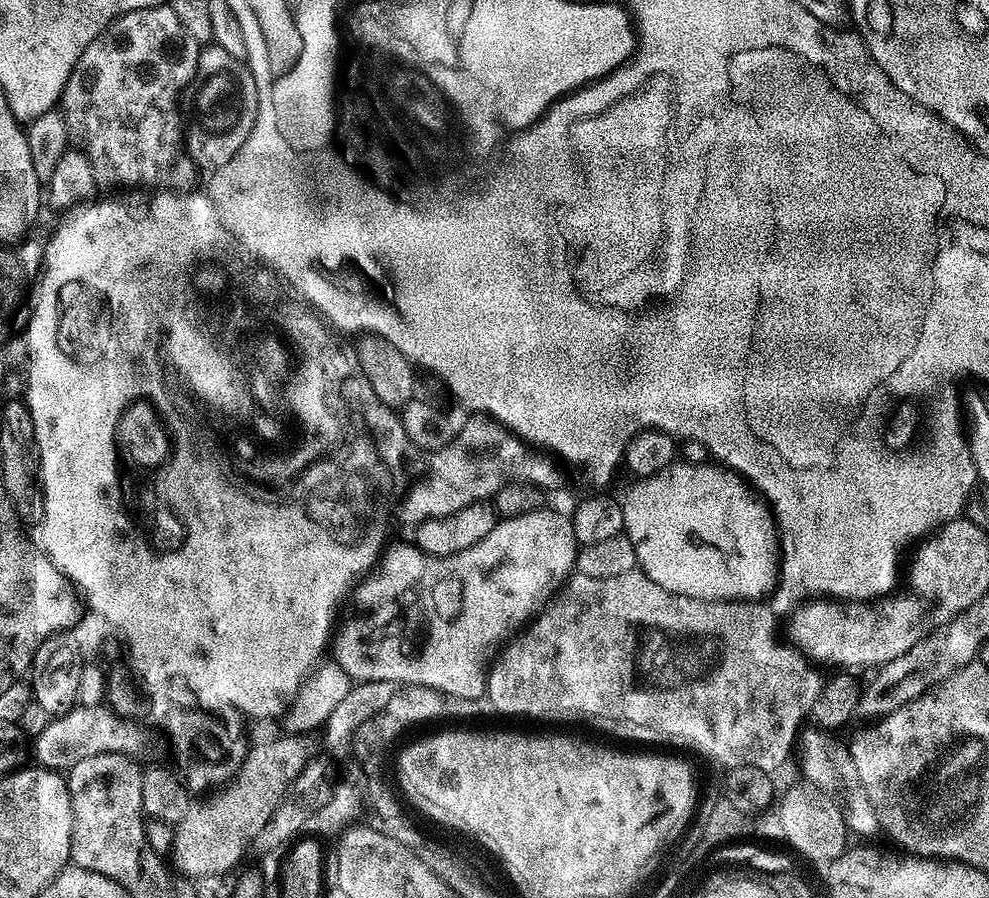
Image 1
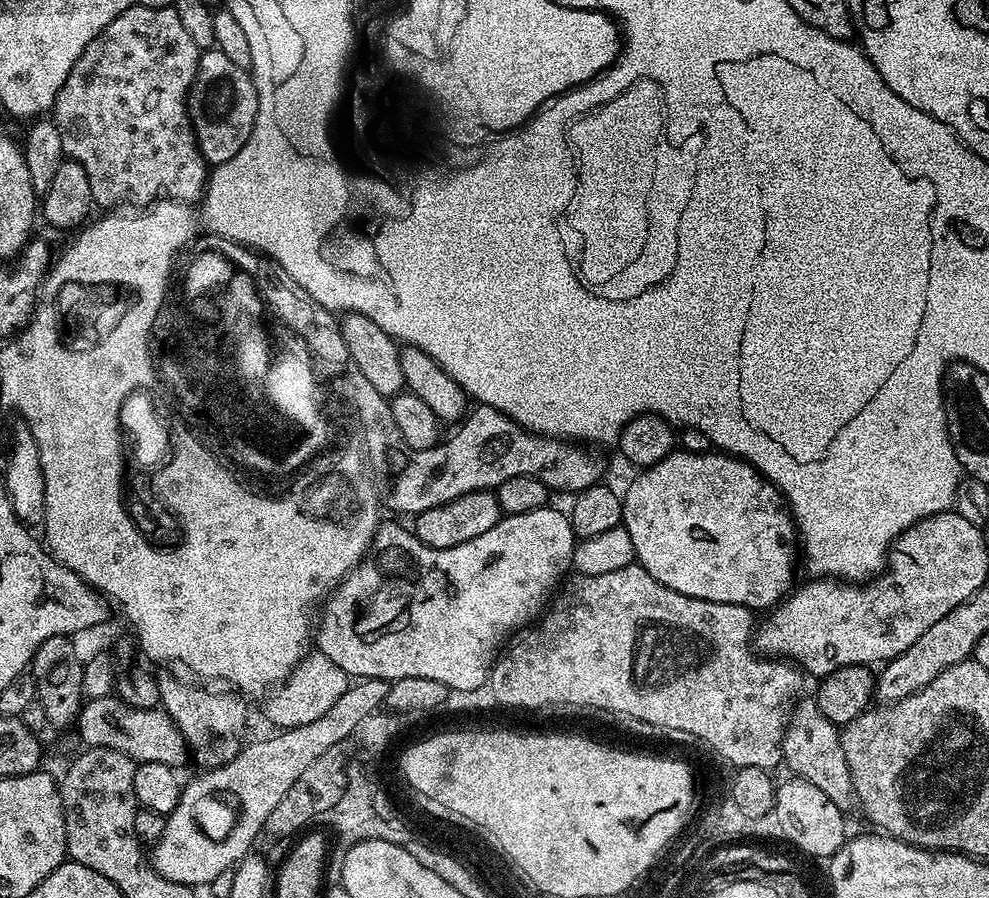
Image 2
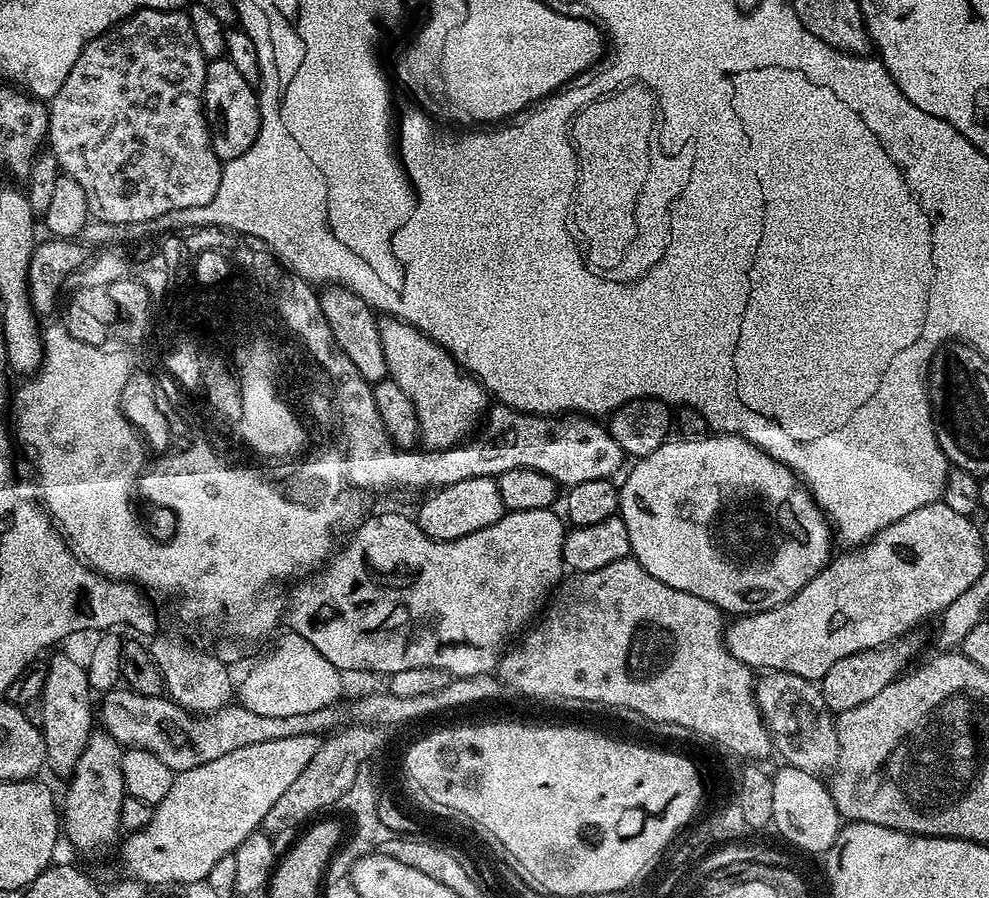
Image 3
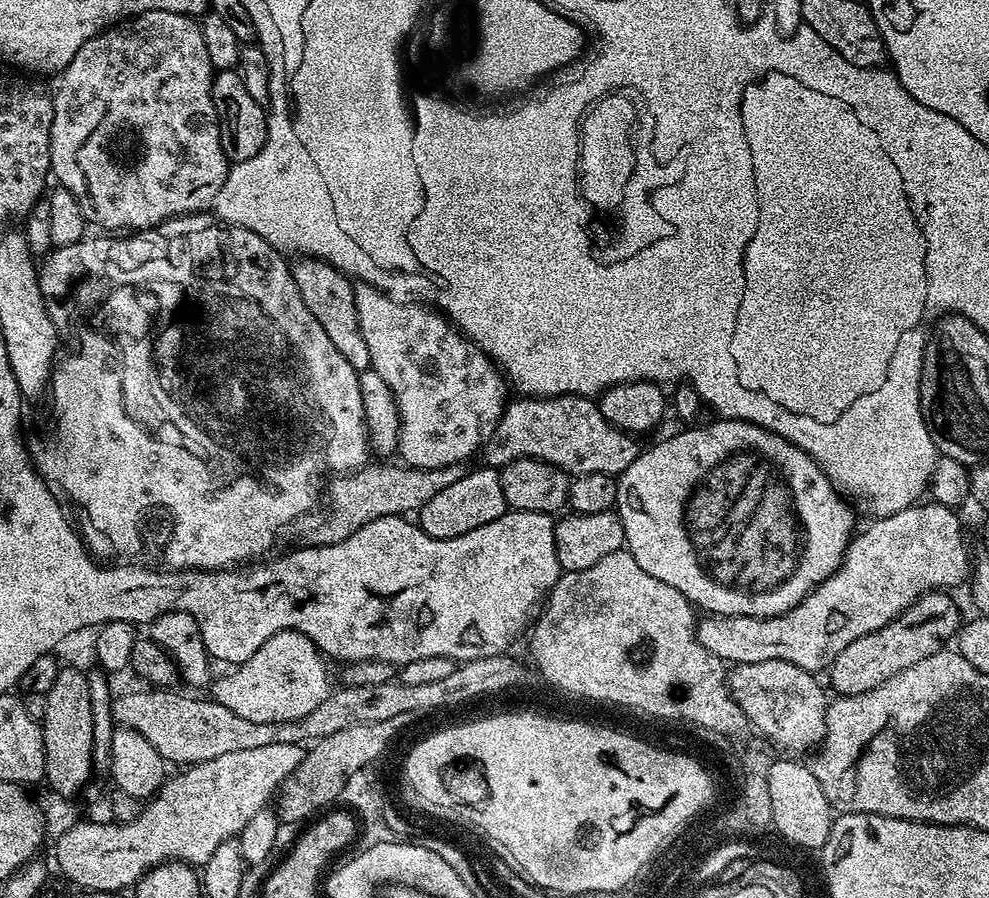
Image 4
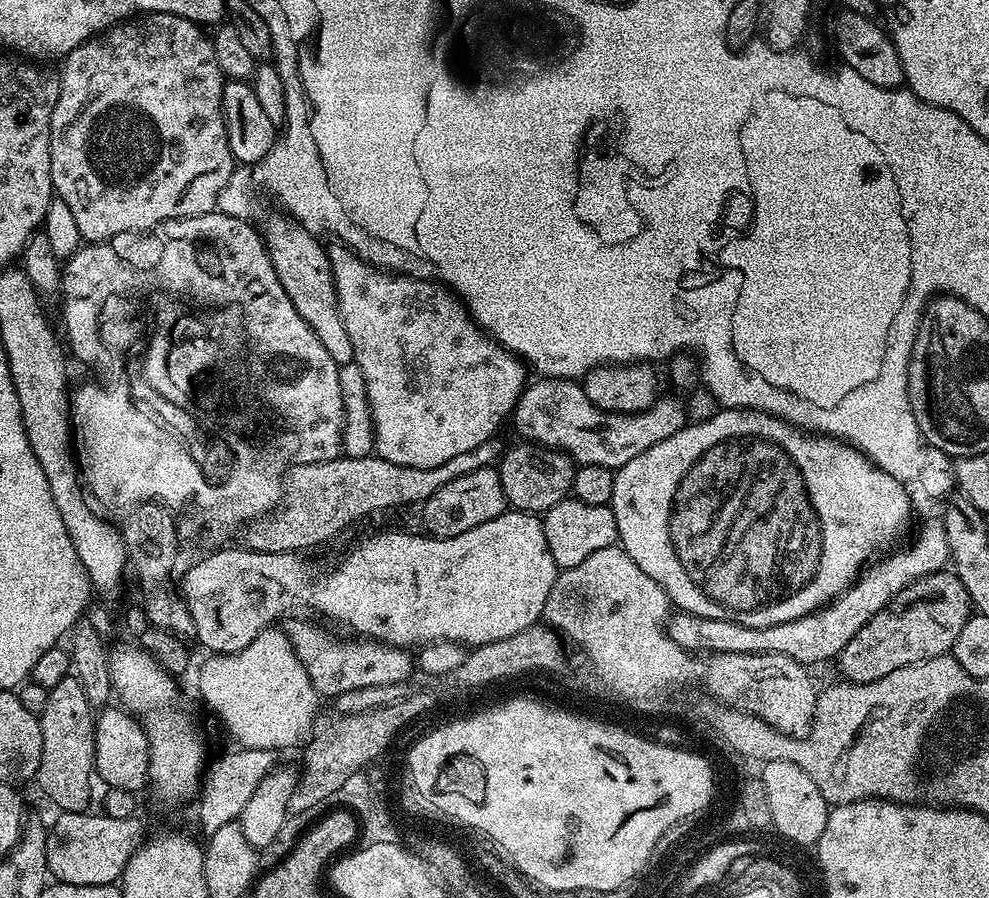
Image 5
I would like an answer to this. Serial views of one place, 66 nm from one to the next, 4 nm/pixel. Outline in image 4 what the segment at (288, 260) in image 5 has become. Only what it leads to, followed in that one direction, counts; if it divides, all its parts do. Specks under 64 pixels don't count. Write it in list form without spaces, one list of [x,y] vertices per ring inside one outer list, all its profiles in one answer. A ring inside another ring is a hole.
[[[305,256],[297,261],[297,264],[291,265],[292,277],[302,294],[302,300],[306,302],[306,310],[310,310],[314,318],[318,318],[330,342],[334,342],[334,347],[345,356],[350,366],[358,370],[367,369],[371,365],[370,350],[366,346],[366,338],[362,338],[358,322],[356,289],[353,281],[339,268],[324,260],[318,260],[315,256]]]

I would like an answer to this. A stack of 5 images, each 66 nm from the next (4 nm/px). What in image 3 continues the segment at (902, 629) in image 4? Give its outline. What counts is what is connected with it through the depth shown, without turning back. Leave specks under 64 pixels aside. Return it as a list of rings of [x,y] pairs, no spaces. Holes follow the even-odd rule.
[[[901,638],[890,644],[883,644],[880,648],[862,650],[858,654],[850,654],[850,658],[834,662],[834,666],[830,666],[830,670],[826,670],[824,677],[818,681],[820,693],[829,712],[839,714],[854,710],[854,706],[862,706],[862,702],[870,702],[874,694],[886,690],[886,686],[890,686],[890,682],[909,667],[908,659],[916,652],[910,641],[911,639]]]

